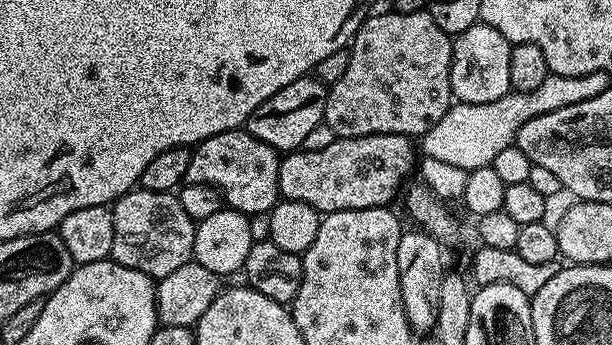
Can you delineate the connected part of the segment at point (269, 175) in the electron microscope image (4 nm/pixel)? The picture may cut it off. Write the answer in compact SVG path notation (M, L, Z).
M234 130L215 134L201 141L191 151L191 166L187 166L186 181L190 185L205 184L216 188L228 207L251 217L260 212L270 212L277 204L279 190L279 166L281 156L276 148L259 142L251 133Z

